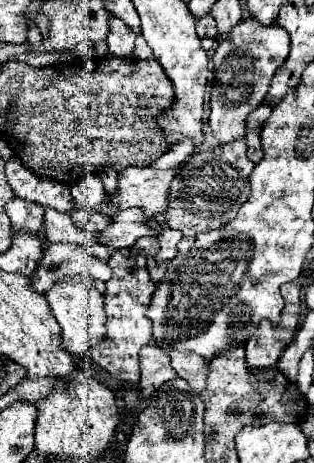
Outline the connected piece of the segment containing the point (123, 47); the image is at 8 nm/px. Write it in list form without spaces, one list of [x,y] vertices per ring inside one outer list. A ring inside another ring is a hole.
[[[114,16],[110,18],[110,36],[106,38],[109,53],[121,57],[133,56],[134,38],[136,34],[126,28],[122,20]]]

